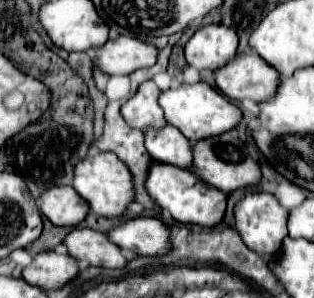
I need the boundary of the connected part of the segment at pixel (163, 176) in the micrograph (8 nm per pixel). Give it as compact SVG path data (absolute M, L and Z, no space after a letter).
M152 163L152 169L146 179L148 193L152 199L166 209L178 223L184 225L202 225L202 227L214 227L224 219L226 211L226 193L200 181L192 171L174 167L174 165L162 165L162 163Z

